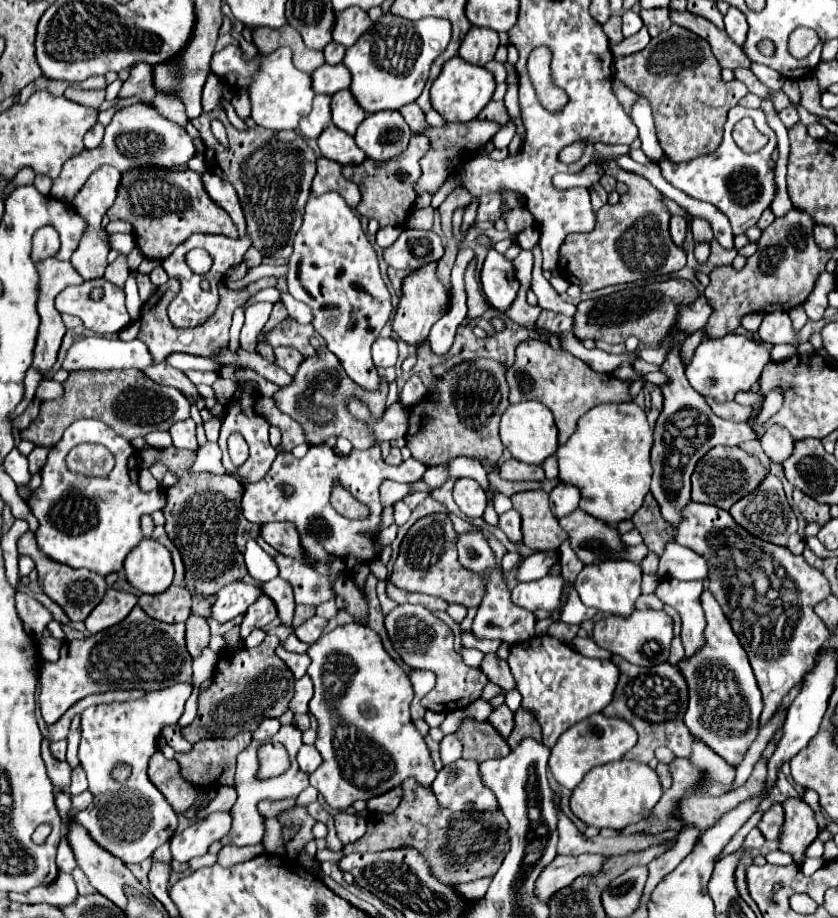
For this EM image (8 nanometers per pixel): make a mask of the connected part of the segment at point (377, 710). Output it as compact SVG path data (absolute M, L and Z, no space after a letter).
M348 623L336 627L310 645L308 655L312 659L308 675L312 677L316 689L314 699L310 701L310 715L318 719L318 739L314 745L324 759L322 767L310 775L310 785L318 789L326 803L334 809L346 809L358 799L368 801L370 797L398 787L408 777L414 777L422 787L430 787L436 779L436 769L430 751L422 735L416 731L408 711L414 691L406 671L384 651L380 637L370 627Z

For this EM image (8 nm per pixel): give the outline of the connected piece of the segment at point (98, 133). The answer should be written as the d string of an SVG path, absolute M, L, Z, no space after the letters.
M96 123L84 137L84 145L86 149L96 149L102 143L102 135L104 135L104 127L100 123Z

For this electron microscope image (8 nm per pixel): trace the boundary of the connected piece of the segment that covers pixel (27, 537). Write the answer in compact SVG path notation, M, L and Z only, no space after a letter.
M30 531L24 533L18 539L18 553L28 555L36 563L36 571L40 575L40 585L42 585L44 593L66 611L66 615L70 617L70 621L84 621L86 615L102 601L102 597L106 593L106 587L108 587L102 575L92 573L88 569L74 569L74 567L68 567L64 563L58 563L58 561L50 559L48 555L44 555L40 551L40 547L36 543L36 537Z

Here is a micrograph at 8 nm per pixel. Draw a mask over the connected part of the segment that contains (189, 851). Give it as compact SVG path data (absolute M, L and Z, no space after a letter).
M216 811L208 817L192 823L182 833L174 835L170 841L170 851L176 861L190 861L192 857L206 855L208 847L214 841L226 837L232 829L232 813L230 811Z

